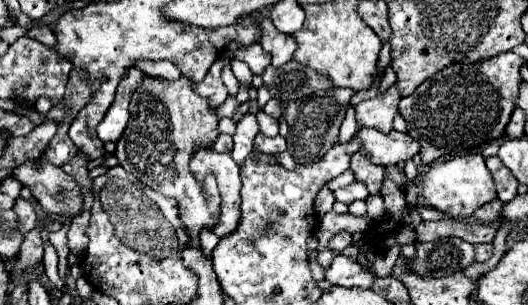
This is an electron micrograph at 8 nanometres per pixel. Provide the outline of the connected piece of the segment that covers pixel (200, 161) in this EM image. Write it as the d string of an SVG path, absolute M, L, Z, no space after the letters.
M202 148L190 160L190 170L196 174L200 184L204 176L212 174L220 188L220 220L212 230L218 238L234 232L240 220L240 168L232 160L230 152L216 152L210 148Z

